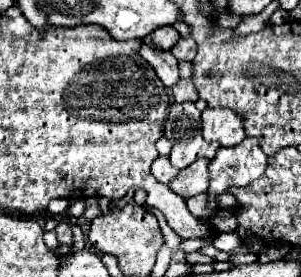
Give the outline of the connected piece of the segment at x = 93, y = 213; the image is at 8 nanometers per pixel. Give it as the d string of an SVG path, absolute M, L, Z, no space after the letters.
M89 197L89 199L85 199L83 201L85 203L85 219L89 219L89 221L93 221L99 213L101 213L101 209L99 209L99 199L97 197Z

